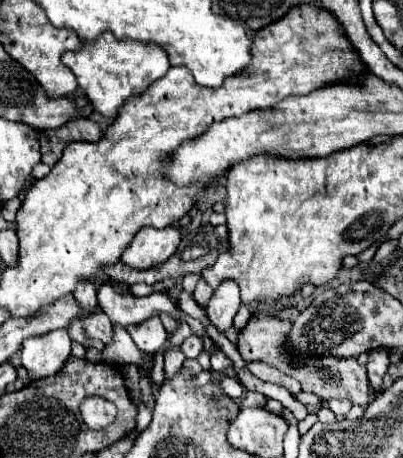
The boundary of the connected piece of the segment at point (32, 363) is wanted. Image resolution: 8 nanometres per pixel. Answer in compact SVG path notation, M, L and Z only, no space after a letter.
M67 328L33 336L23 342L21 360L31 380L53 376L71 354L71 338Z

